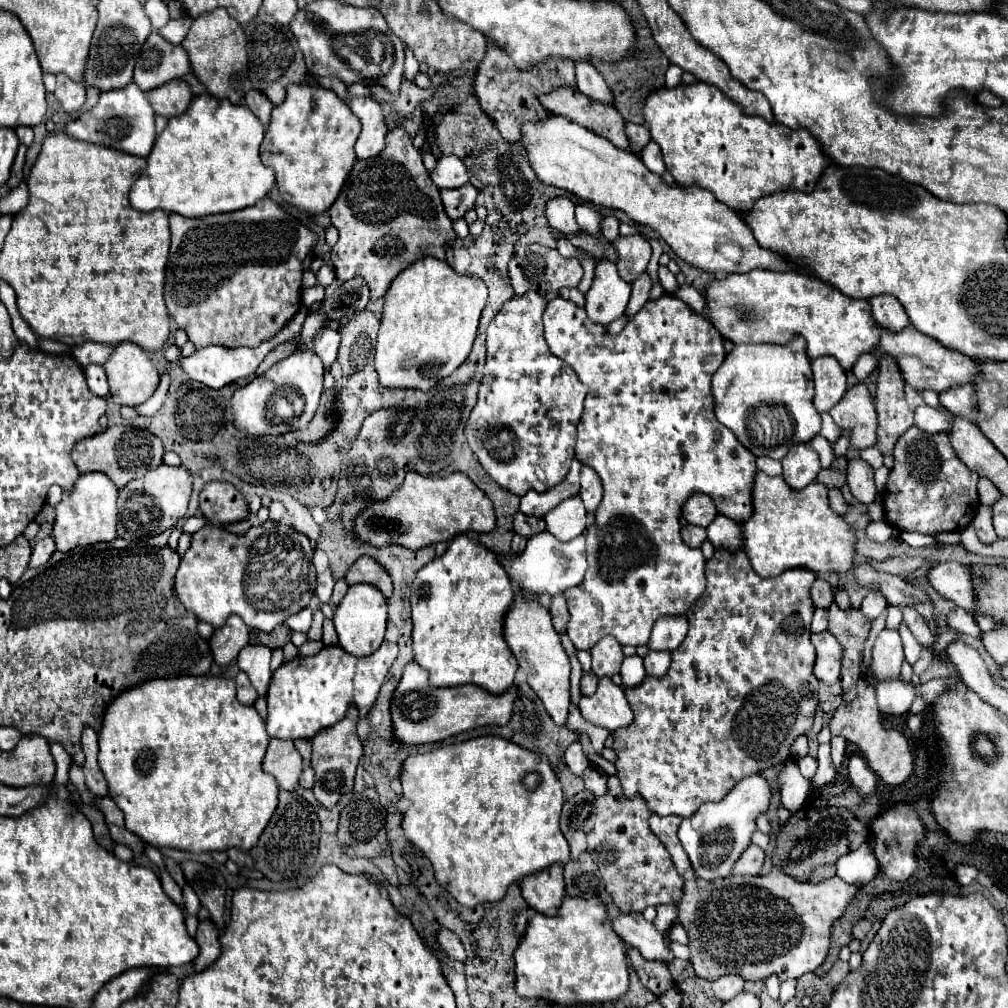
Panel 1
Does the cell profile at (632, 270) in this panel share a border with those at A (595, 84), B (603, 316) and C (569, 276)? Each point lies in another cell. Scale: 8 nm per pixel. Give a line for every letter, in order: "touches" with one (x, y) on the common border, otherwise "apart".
A: apart
B: touches (619, 275)
C: apart

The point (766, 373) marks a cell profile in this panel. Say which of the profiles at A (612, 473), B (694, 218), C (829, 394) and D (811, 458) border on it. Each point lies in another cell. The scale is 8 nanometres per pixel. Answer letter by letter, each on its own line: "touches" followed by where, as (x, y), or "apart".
A: touches (719, 421)
B: apart
C: touches (814, 388)
D: touches (791, 448)

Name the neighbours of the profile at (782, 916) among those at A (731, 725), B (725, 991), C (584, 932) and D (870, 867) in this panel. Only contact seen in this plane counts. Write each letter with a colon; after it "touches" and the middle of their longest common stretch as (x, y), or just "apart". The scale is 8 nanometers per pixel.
A: touches (668, 815)
B: touches (730, 973)
C: apart
D: touches (846, 883)

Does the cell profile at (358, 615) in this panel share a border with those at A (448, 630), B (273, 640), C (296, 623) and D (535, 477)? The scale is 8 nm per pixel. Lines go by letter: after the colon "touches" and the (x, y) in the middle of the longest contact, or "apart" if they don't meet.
A: apart
B: apart
C: apart
D: apart

